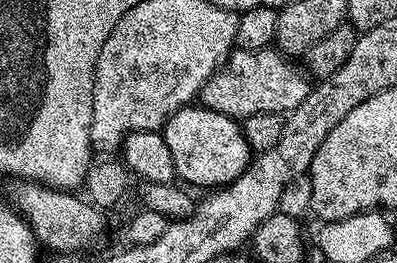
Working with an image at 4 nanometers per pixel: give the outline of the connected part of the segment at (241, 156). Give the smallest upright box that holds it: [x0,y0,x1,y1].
[162,105,248,189]

